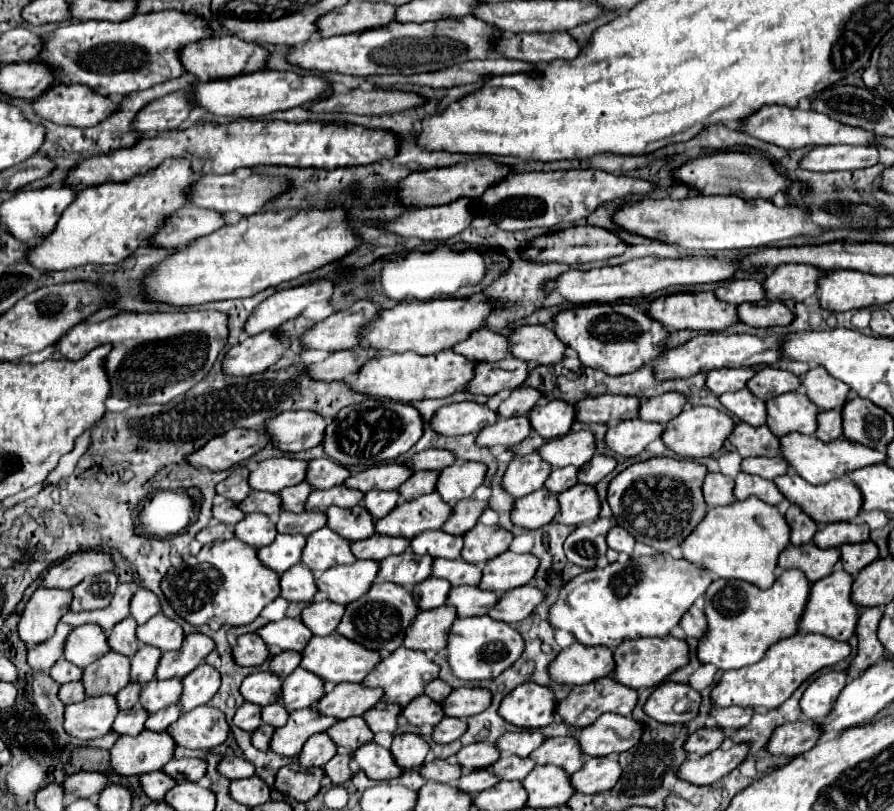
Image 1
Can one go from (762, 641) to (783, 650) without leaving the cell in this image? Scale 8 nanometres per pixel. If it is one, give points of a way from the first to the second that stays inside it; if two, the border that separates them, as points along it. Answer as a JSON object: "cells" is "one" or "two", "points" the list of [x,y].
{"cells":"two","points":[[758,661],[764,658],[764,655],[766,655],[768,649],[772,648],[772,645],[775,645],[782,639],[796,635]]}

